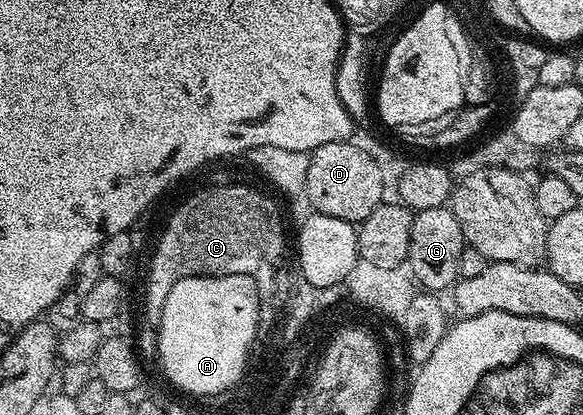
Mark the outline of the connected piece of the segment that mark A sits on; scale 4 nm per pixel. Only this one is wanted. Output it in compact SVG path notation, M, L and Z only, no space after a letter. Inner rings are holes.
M198 275L197 277L185 277L169 289L169 297L165 297L164 311L161 313L158 331L158 362L163 362L163 369L175 385L181 385L184 392L196 393L199 389L218 389L227 387L227 382L234 378L243 368L243 350L249 346L254 331L259 325L258 291L250 275Z

